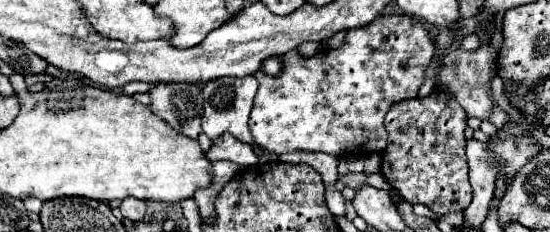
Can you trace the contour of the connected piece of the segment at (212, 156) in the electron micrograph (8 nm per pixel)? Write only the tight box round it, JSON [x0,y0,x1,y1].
[206,134,258,166]

